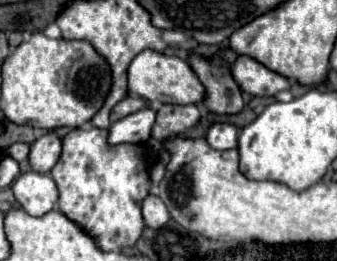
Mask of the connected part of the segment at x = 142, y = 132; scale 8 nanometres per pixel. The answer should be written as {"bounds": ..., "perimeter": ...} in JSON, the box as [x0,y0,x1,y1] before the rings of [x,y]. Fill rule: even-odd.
{"bounds":[110,108,156,144],"perimeter":[[[142,108],[120,122],[114,122],[110,126],[110,140],[112,144],[120,142],[146,142],[150,138],[150,128],[156,122],[156,110],[154,108]]]}

